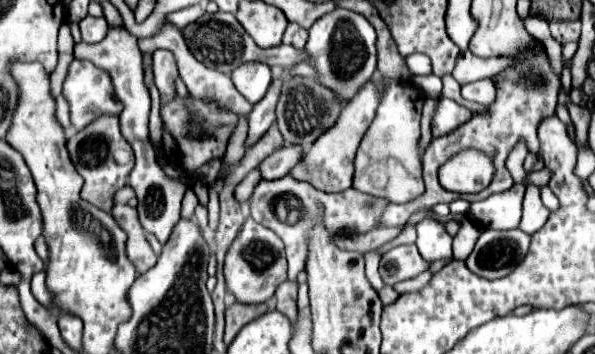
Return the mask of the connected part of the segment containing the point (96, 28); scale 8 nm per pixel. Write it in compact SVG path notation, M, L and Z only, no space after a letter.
M87 16L79 22L79 28L81 28L81 36L83 36L83 42L89 42L89 44L95 44L95 42L101 42L105 36L107 36L107 20L105 18L95 18L95 16Z

